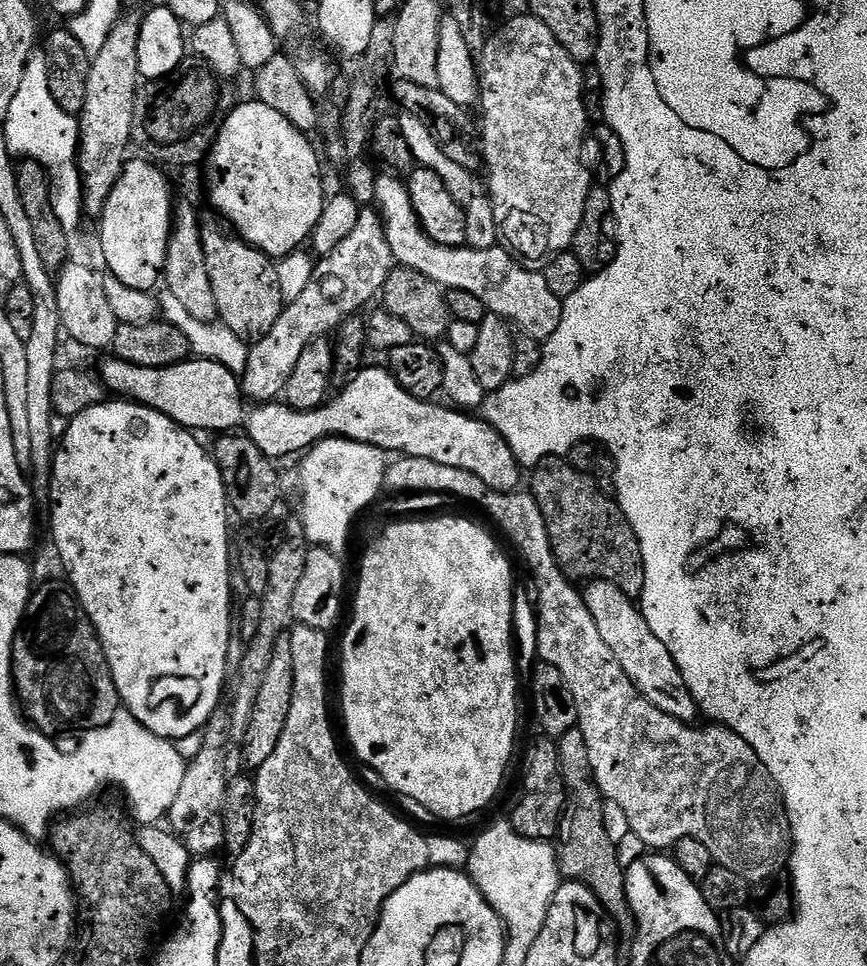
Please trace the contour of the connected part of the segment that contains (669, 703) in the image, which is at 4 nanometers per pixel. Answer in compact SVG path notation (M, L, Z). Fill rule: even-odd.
M589 580L583 585L582 591L586 610L590 610L590 618L594 618L606 646L610 646L614 658L618 658L618 666L622 666L626 678L630 678L646 702L650 702L650 706L658 706L658 710L663 712L695 713L696 699L682 679L670 650L666 650L666 645L656 637L654 630L650 630L650 622L646 622L640 612L639 603L633 597L622 594L614 582L605 580Z

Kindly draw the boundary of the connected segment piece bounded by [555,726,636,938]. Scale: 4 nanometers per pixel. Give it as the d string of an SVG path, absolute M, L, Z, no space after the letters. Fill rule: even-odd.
M577 726L562 734L557 744L560 745L556 748L555 759L559 763L560 773L568 791L568 802L564 806L564 817L560 820L558 843L555 845L556 864L560 868L561 877L565 881L573 880L585 884L608 911L617 933L621 937L635 937L636 916L632 913L626 894L626 870L619 864L617 845L610 842L610 834L606 834L605 799L600 795L596 781L592 779L590 750L586 746L586 737Z

